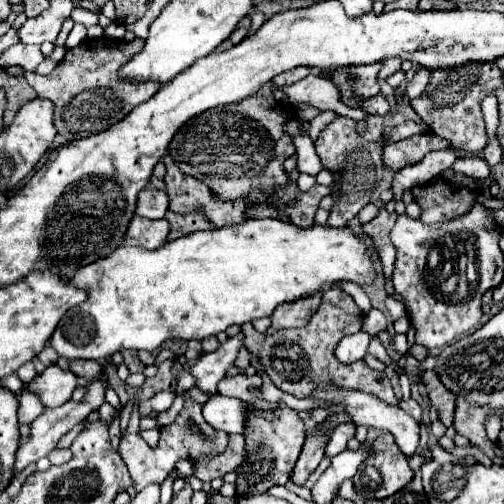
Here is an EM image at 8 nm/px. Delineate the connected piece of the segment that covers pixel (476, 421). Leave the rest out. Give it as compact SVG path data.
M462 397L456 399L456 413L454 413L454 429L462 437L466 437L472 445L476 445L484 455L490 459L496 457L494 449L500 447L498 441L490 441L486 437L486 419L490 415L490 409L468 405Z

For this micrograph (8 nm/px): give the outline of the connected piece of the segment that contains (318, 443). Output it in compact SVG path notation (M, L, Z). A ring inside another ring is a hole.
M320 423L322 427L322 437L312 437L312 439L306 439L304 447L302 447L302 453L296 461L296 467L290 475L290 481L296 485L296 487L302 487L306 483L306 479L310 477L310 473L318 467L322 455L324 455L324 447L328 443L328 433L324 431L324 425Z

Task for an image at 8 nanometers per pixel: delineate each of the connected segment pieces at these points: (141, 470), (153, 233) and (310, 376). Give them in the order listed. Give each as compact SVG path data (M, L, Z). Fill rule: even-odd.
M186 401L184 407L182 407L182 411L176 417L176 421L160 429L160 443L158 443L156 449L152 449L138 433L132 433L132 435L124 435L122 437L118 451L120 451L124 463L126 463L128 471L130 471L130 477L134 481L134 489L142 491L150 483L162 485L170 477L170 473L176 469L176 463L180 459L194 461L194 459L200 459L200 457L206 457L206 455L220 455L226 449L226 443L228 443L228 435L224 431L218 431L218 429L210 427L204 421L204 417L202 417L202 405L196 403L196 401ZM190 417L206 433L206 439L202 439L200 435L192 435L190 433L190 429L188 429L188 419Z
M134 217L124 237L124 245L128 247L144 247L144 249L158 249L166 243L170 233L170 223L166 219L150 221L142 217Z
M328 289L322 295L322 305L318 307L316 315L310 319L310 323L302 329L282 329L276 333L260 333L252 327L252 323L244 323L242 331L246 333L246 349L258 357L262 369L272 379L272 383L296 397L306 397L314 387L324 383L336 383L340 387L356 387L360 391L372 393L378 399L399 407L399 400L394 397L390 379L386 373L370 369L364 361L354 363L340 363L334 355L334 349L338 341L346 335L354 335L362 329L364 313L356 307L350 295L346 295L340 289Z

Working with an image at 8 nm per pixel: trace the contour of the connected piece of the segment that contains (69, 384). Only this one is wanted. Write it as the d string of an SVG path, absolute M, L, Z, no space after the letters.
M58 365L46 367L30 383L22 385L22 391L36 393L44 407L60 407L62 403L70 401L74 389L76 389L76 375L72 371L60 369Z

